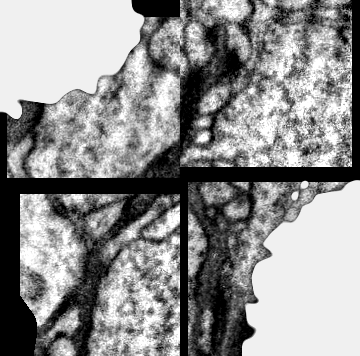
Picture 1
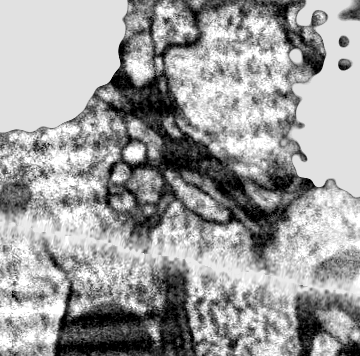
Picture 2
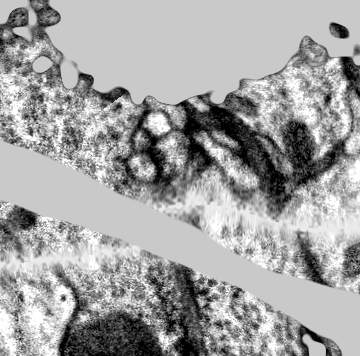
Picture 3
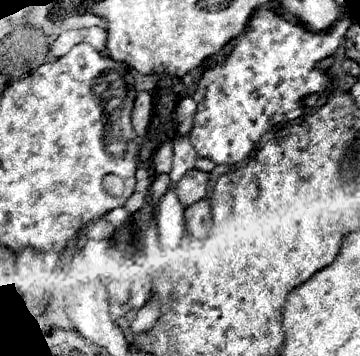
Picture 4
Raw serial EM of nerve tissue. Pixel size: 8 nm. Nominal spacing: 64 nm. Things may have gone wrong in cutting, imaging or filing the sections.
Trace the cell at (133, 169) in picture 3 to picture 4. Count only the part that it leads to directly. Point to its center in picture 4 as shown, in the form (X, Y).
(199, 217)

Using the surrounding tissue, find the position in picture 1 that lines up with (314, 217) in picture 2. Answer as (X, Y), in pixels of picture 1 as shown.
(53, 235)

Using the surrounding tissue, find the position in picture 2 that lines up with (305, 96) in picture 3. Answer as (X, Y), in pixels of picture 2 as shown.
(284, 125)

